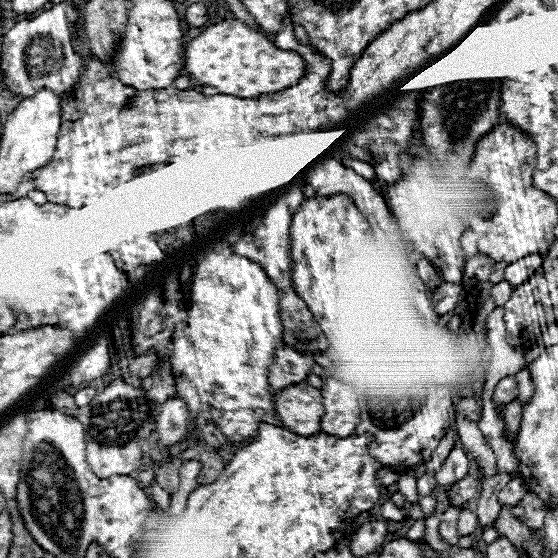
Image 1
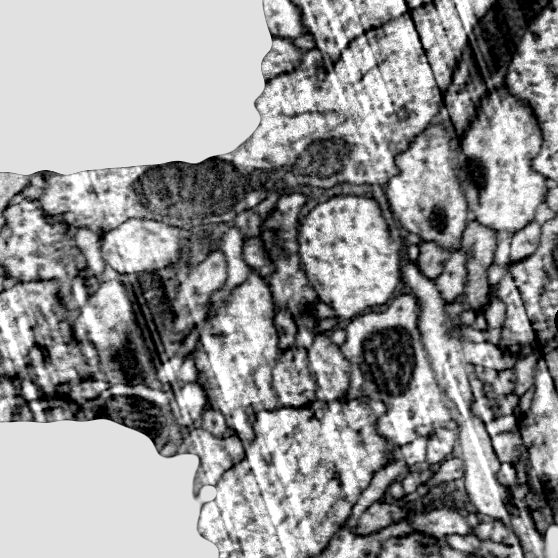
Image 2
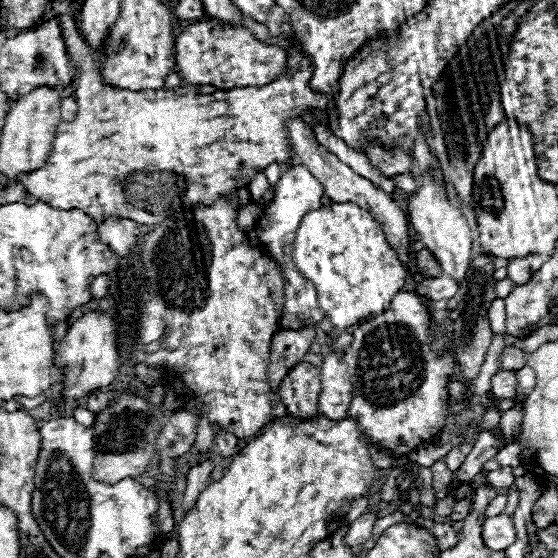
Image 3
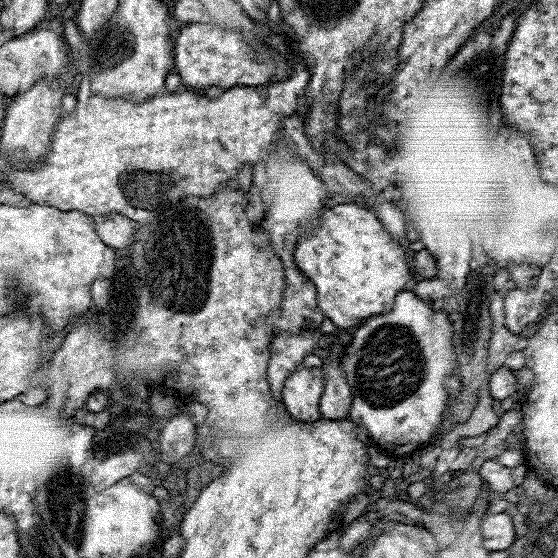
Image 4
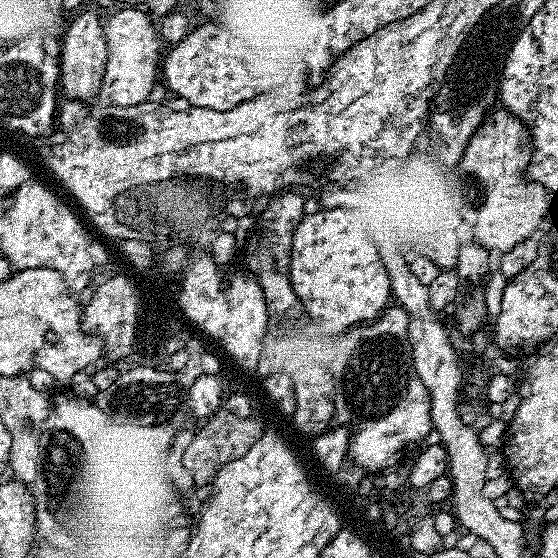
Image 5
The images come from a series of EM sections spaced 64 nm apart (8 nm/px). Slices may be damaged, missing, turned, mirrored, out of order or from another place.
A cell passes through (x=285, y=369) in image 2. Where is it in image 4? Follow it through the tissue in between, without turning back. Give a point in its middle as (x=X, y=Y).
(x=302, y=393)

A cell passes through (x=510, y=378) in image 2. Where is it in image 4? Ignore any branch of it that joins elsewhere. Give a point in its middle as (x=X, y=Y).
(x=502, y=383)

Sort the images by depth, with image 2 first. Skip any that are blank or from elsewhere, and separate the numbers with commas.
2, 5, 1, 3, 4

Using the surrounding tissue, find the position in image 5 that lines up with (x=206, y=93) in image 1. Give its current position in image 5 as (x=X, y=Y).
(x=182, y=107)

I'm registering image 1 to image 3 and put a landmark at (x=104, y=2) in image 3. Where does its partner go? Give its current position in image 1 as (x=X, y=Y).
(x=108, y=0)

